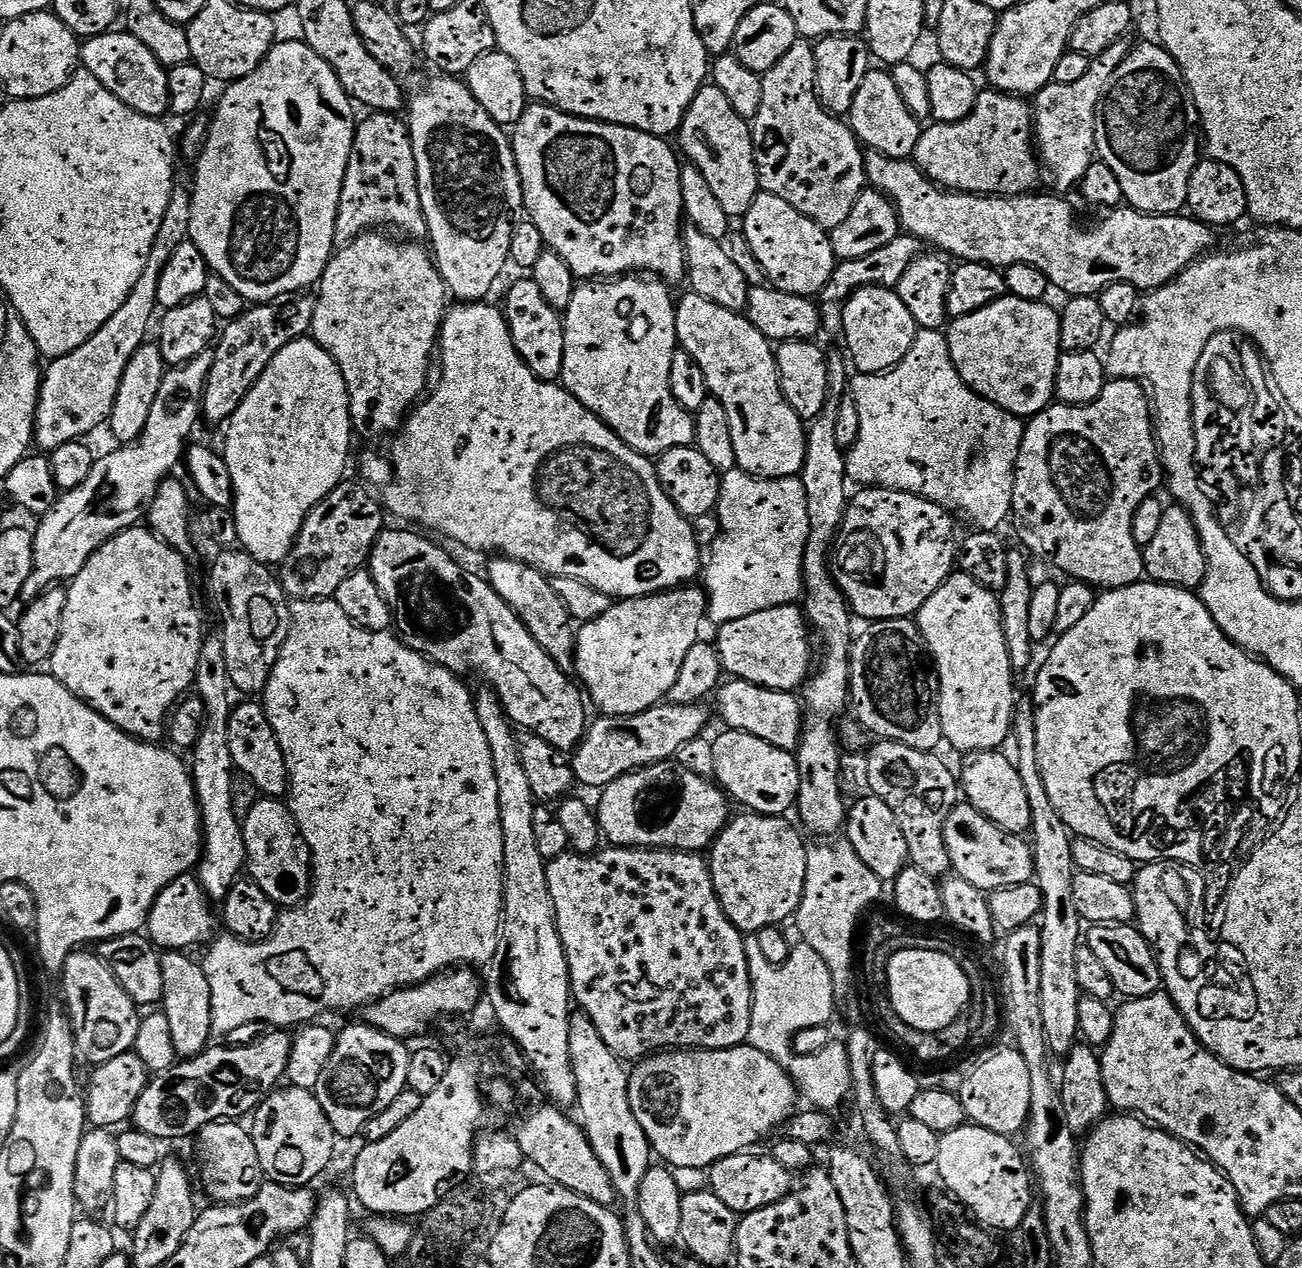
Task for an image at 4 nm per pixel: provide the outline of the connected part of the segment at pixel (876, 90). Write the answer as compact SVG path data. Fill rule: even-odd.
M869 70L866 78L862 78L862 86L858 86L850 113L850 127L865 149L903 160L915 153L922 124L914 114L910 114L902 94L898 94L898 86L894 84L891 71L880 71L884 72Z

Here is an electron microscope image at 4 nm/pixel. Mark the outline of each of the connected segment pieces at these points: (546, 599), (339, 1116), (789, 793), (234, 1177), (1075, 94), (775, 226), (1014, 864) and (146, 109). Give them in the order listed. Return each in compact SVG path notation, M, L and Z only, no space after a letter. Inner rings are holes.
M496 554L491 557L486 571L486 579L498 598L514 610L516 617L530 630L534 642L554 658L554 662L564 672L571 673L574 668L574 653L576 651L576 632L574 621L568 615L562 598L554 590L551 579L539 572L534 566L523 564L521 560L513 560L512 557L503 554Z
M363 1022L339 1029L334 1054L330 1054L330 1062L326 1062L314 1089L318 1106L326 1110L326 1118L330 1118L330 1126L337 1137L359 1137L374 1114L382 1114L398 1094L405 1092L410 1048L404 1044L407 1043L401 1037L391 1036Z
M724 730L720 737L715 737L712 740L712 749L714 750L714 770L716 771L715 783L719 784L735 803L737 800L742 806L741 809L758 815L783 817L790 813L788 811L796 808L800 775L796 757L789 749L770 746L770 742L766 742L762 738L754 738L754 734L731 730Z
M237 1121L208 1123L200 1128L194 1143L196 1143L200 1176L213 1203L244 1203L260 1192L264 1175L251 1131L245 1125L242 1127Z
M1125 38L1106 46L1102 54L1090 59L1090 70L1078 82L1069 84L1051 83L1046 85L1034 97L1034 144L1038 149L1043 167L1052 171L1056 184L1060 188L1075 189L1094 162L1096 150L1096 114L1100 111L1100 100L1104 97L1114 70L1132 51L1134 44Z
M766 191L756 193L750 210L742 218L742 231L754 258L762 262L767 283L786 294L816 298L830 282L838 263L832 249L831 235L818 226L806 214L798 214L790 202L782 202L774 194Z
M961 802L954 806L954 810L950 810L944 837L952 872L966 878L966 882L973 883L986 894L1014 885L1033 883L1036 871L1031 843L1024 836L1015 836L1012 832L1002 830L972 804Z
M111 30L100 36L90 36L82 44L82 64L114 98L118 98L130 110L143 116L164 118L170 112L170 82L168 69L162 67L158 58L138 42L127 30Z

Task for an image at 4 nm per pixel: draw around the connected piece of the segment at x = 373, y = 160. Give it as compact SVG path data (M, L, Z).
M372 112L356 125L356 137L350 150L346 178L342 182L342 194L338 202L336 244L340 246L349 244L351 240L358 239L366 231L383 229L385 227L383 224L389 224L390 227L397 228L400 232L418 224L416 163L407 123L396 114Z

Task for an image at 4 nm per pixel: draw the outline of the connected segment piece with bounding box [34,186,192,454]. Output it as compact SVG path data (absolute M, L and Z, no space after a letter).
M180 186L173 187L166 214L162 214L162 226L158 226L158 234L150 250L150 258L146 258L146 270L142 270L134 290L130 290L130 298L122 302L114 318L110 318L110 322L106 322L98 334L78 346L78 350L51 361L43 369L34 433L35 447L41 453L50 454L58 450L58 446L66 446L66 442L84 440L99 424L101 427L107 421L112 413L114 398L118 398L122 374L126 374L126 362L130 362L130 358L134 358L134 350L138 350L149 339L148 327L151 324L153 327L158 312L156 295L162 270L166 268L166 262L170 262L174 250L190 239L188 231L191 221L192 192Z

